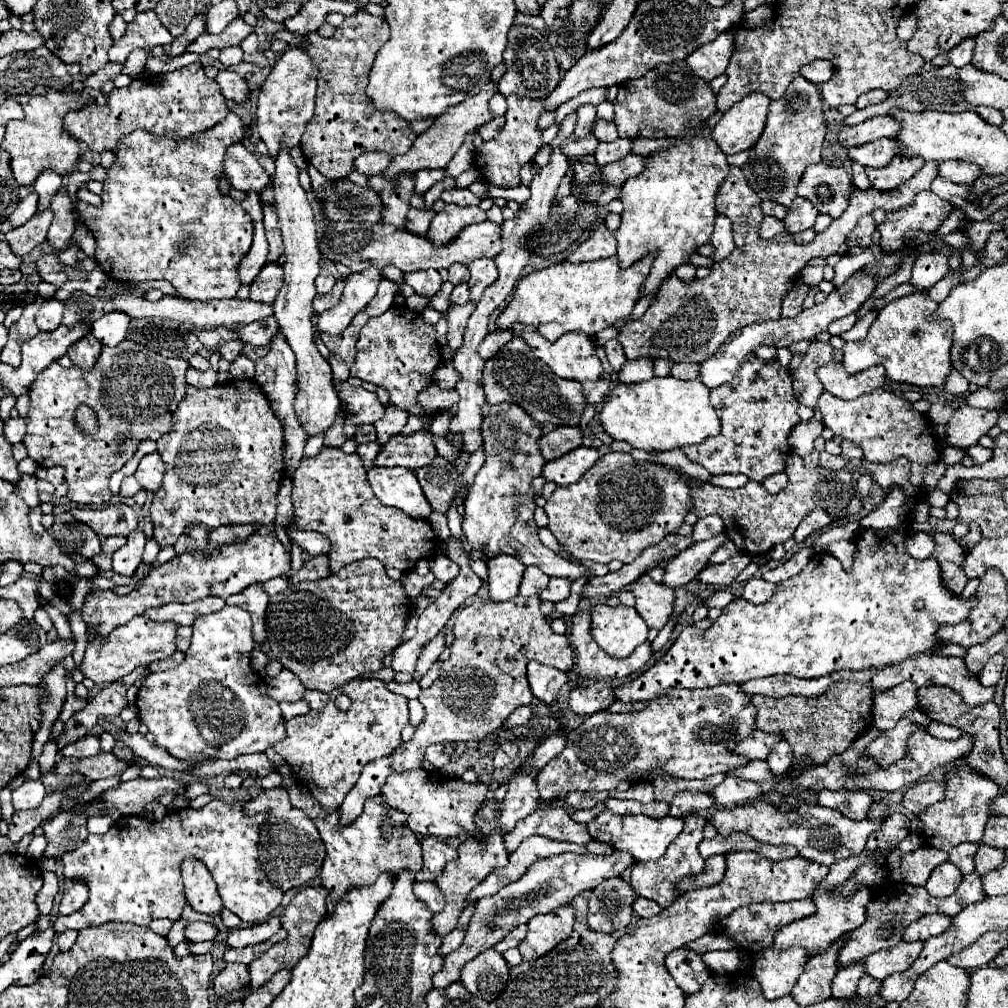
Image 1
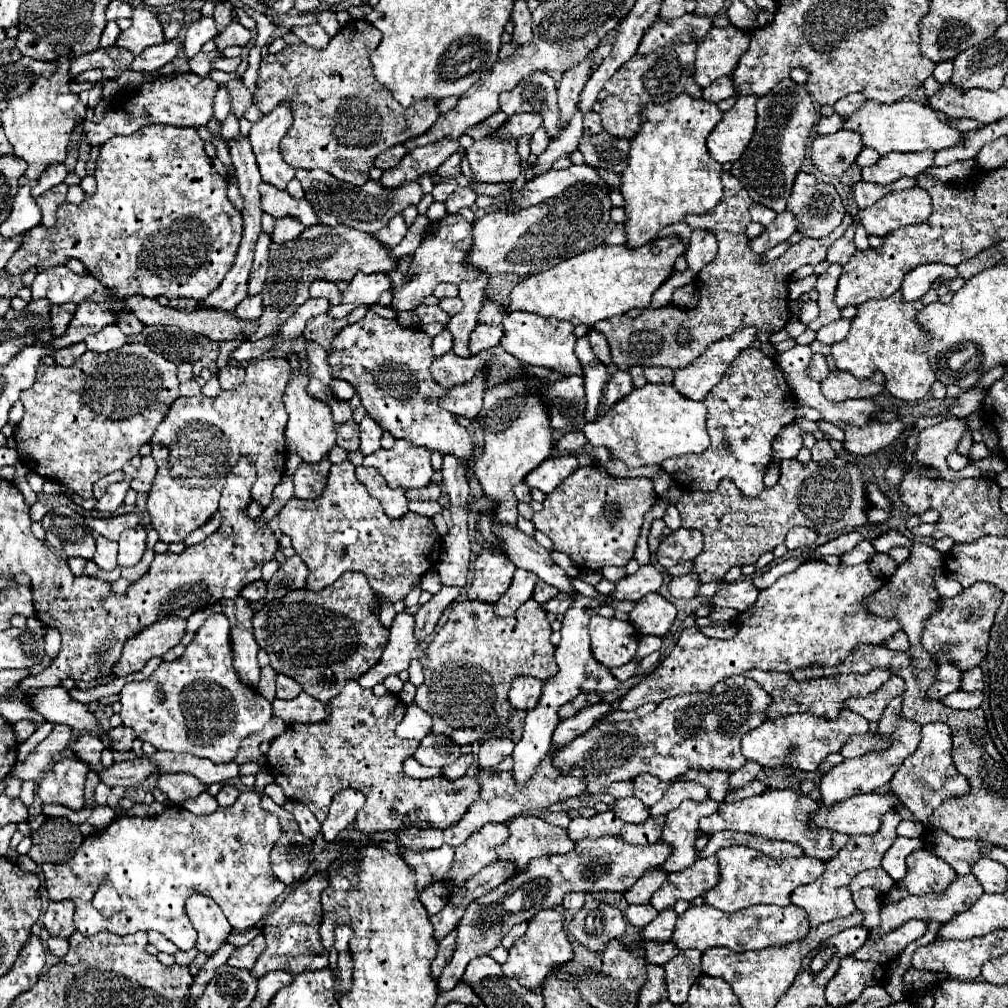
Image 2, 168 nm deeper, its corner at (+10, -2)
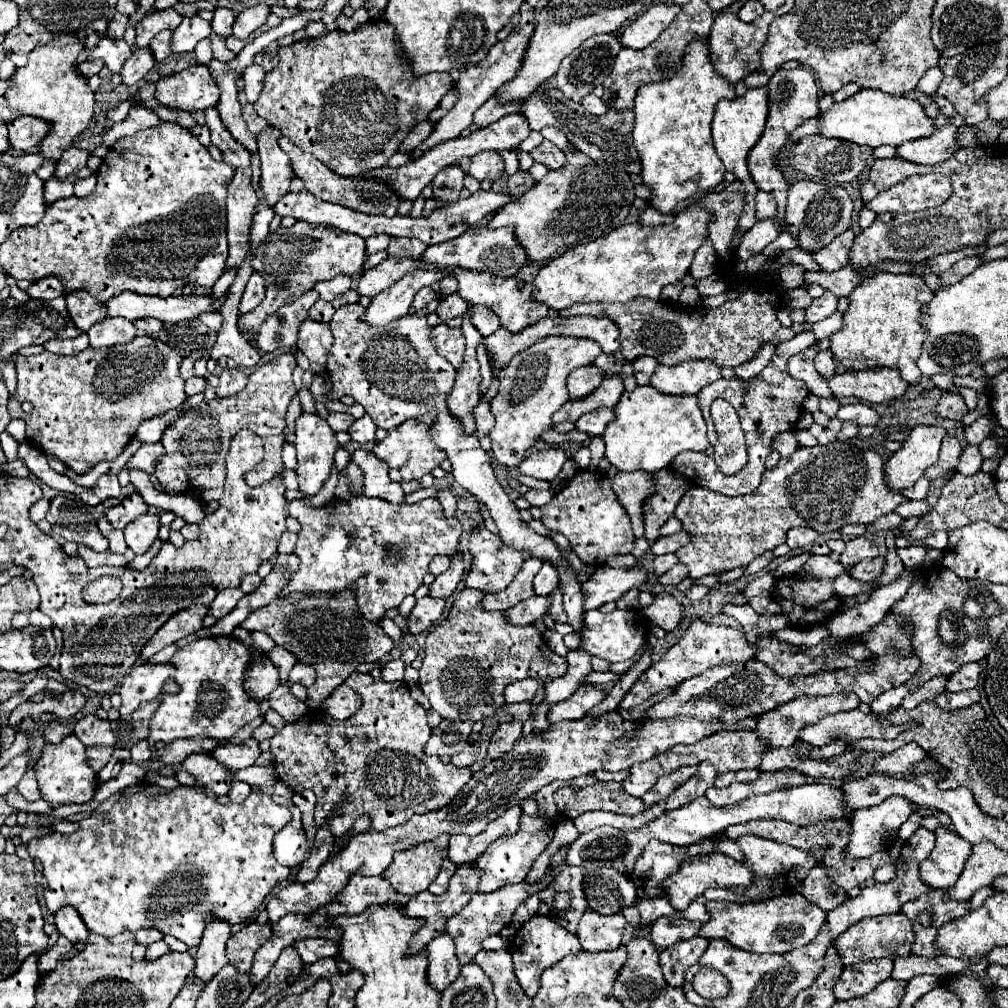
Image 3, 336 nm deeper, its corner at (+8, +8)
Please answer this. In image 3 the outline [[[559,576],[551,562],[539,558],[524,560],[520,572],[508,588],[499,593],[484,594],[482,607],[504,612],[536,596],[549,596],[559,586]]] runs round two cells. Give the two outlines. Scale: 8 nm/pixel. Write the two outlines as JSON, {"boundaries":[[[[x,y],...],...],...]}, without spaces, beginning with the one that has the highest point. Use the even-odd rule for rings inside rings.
{"boundaries":[[[[530,558],[524,560],[520,572],[508,588],[499,593],[484,594],[482,607],[487,611],[504,612],[514,605],[530,599],[534,595],[533,580],[540,571],[544,559]]],[[[544,560],[542,567],[533,580],[533,589],[536,596],[549,596],[559,586],[559,576],[551,562]]]]}

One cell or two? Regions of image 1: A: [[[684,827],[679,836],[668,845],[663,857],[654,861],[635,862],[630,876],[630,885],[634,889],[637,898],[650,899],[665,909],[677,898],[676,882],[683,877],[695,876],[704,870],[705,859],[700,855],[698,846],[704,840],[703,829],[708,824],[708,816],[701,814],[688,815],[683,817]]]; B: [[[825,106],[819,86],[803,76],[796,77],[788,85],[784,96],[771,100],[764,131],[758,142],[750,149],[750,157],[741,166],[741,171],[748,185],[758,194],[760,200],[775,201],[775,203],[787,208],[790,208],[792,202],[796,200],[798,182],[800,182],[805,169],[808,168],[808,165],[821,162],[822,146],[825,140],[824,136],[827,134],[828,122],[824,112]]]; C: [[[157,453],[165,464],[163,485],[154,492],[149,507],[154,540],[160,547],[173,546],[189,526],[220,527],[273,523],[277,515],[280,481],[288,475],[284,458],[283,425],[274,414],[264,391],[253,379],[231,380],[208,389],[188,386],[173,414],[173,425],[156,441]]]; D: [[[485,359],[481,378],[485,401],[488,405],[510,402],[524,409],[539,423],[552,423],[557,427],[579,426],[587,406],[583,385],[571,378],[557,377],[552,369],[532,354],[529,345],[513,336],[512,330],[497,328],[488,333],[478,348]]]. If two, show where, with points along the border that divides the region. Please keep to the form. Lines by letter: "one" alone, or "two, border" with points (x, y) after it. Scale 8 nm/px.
A: one
B: one
C: one
D: two, border (513, 336), (499, 348), (485, 360)

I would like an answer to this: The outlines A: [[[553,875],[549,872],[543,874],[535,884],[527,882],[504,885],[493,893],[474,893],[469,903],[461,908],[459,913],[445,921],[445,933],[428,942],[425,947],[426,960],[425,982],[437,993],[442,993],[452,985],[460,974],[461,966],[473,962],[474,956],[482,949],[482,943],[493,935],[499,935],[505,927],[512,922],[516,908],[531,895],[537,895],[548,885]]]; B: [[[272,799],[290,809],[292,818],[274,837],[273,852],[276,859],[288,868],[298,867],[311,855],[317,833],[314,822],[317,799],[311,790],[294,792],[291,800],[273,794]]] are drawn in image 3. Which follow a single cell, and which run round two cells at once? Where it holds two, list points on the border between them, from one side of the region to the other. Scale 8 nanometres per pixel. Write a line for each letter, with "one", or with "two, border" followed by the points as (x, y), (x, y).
A: two, border (445, 933), (453, 941), (455, 955), (461, 965)
B: two, border (291, 799), (291, 802), (300, 811), (301, 825), (305, 837), (311, 845)

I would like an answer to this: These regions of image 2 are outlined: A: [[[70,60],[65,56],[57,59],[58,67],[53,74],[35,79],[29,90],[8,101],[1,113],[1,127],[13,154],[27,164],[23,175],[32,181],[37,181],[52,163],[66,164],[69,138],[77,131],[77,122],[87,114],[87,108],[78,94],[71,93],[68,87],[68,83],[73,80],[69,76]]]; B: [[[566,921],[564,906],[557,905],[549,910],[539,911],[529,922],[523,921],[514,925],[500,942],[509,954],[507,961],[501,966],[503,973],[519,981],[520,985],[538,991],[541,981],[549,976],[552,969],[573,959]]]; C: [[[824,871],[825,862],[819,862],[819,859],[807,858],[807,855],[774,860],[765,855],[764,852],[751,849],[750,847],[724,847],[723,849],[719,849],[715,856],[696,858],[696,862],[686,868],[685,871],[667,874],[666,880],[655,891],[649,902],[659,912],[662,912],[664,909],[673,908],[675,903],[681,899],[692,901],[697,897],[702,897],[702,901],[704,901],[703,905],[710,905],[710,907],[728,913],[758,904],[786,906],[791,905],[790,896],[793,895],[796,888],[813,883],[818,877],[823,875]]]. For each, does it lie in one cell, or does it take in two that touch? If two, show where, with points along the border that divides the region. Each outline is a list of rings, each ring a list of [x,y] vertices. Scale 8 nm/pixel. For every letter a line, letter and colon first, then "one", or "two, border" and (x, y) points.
A: one
B: two, border (528, 922), (525, 931), (508, 950)
C: two, border (715, 855), (718, 865), (717, 882), (701, 896)

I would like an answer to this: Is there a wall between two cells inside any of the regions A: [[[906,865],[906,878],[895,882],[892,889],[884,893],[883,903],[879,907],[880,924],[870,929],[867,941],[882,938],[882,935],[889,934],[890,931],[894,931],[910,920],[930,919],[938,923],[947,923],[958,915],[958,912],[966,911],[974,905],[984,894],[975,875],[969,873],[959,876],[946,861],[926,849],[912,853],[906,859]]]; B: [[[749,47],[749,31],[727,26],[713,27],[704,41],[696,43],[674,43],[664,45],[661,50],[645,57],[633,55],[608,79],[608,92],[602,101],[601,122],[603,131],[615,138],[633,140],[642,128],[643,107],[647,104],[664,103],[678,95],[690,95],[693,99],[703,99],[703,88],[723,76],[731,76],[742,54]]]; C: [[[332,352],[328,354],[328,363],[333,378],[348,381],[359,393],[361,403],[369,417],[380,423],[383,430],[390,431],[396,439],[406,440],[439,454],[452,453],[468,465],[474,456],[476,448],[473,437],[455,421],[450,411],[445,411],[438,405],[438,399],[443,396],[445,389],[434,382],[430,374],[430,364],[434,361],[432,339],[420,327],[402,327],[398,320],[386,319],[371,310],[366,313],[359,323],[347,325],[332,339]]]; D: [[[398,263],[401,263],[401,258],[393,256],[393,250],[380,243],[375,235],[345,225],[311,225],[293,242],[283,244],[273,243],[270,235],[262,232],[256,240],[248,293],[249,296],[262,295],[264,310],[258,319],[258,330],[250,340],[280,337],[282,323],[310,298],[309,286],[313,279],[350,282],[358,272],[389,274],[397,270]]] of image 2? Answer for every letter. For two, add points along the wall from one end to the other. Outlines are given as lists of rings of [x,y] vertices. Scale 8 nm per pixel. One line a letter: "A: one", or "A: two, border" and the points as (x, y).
A: two, border (958, 875), (940, 892), (909, 895), (883, 902)
B: two, border (697, 44), (694, 52), (692, 78), (702, 88)
C: one
D: two, border (272, 242), (268, 249), (268, 265), (260, 290), (261, 293)

